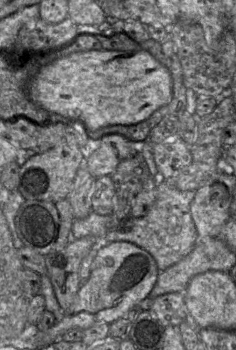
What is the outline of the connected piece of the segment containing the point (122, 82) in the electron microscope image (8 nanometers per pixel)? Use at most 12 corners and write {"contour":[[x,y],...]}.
{"contour":[[148,51],[72,52],[28,88],[92,130],[147,120],[172,99]]}

